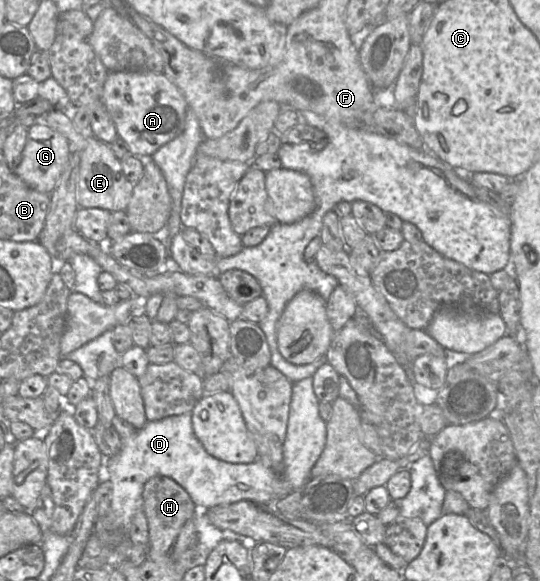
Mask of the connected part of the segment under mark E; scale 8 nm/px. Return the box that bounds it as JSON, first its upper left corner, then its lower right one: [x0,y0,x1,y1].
[37,109,134,212]

